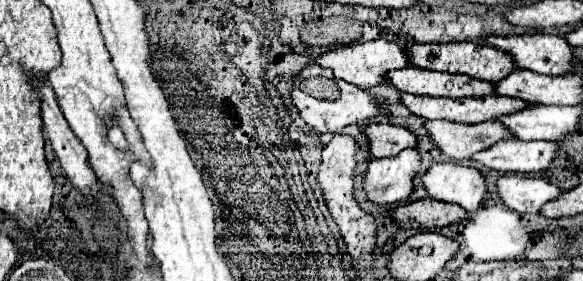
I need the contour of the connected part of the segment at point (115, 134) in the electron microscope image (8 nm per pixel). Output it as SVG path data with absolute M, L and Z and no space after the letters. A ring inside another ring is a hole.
M119 125L111 127L111 131L109 131L109 143L115 145L117 149L121 149L121 151L129 149L129 143L127 143L127 139L125 139L125 135L123 135L123 131L121 131Z

